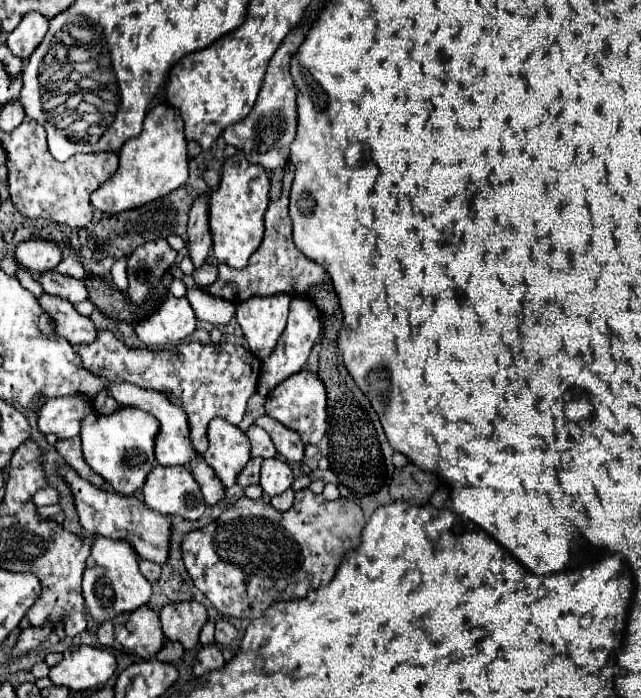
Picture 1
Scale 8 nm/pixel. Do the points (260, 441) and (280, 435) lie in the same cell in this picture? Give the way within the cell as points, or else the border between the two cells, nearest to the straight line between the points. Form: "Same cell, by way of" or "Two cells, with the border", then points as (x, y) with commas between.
Two cells, with the border (255, 424), (261, 427), (261, 429), (267, 431), (267, 433), (271, 436), (271, 441), (273, 442), (275, 449), (277, 450), (278, 456)

